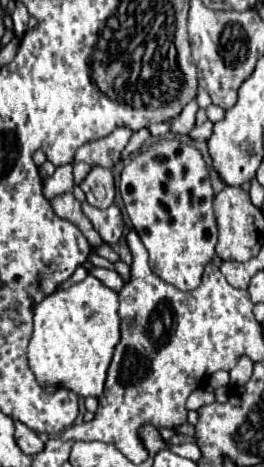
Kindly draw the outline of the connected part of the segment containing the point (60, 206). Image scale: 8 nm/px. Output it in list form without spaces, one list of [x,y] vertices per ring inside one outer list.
[[[73,194],[55,196],[55,198],[51,200],[51,206],[53,206],[53,210],[55,210],[57,216],[73,222],[73,224],[85,234],[85,238],[89,240],[91,246],[97,248],[97,246],[103,246],[103,244],[105,244],[105,242],[99,238],[99,232],[97,232],[97,230],[91,226],[91,222],[87,220],[87,216],[81,212],[81,204],[75,200]]]

